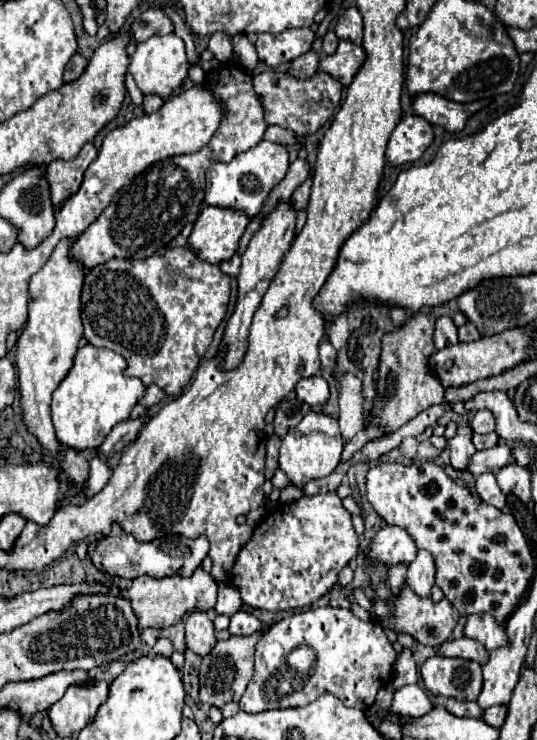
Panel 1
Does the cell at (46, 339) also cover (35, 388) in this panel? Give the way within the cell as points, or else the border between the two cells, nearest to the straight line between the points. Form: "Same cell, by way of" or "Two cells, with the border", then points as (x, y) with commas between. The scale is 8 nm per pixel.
Same cell, by way of (42, 364)

